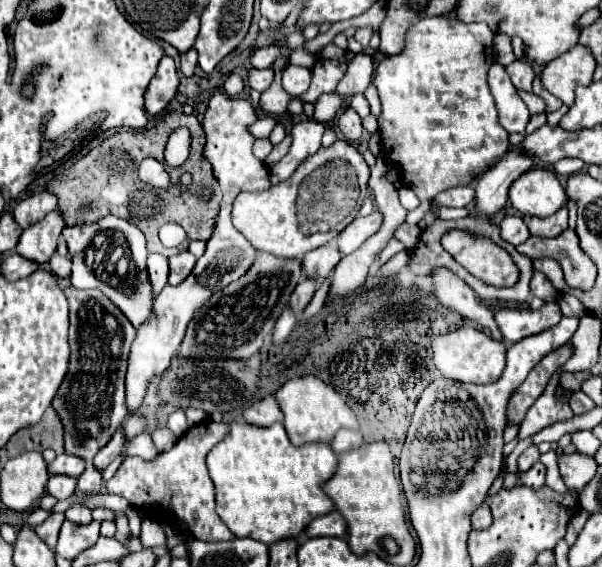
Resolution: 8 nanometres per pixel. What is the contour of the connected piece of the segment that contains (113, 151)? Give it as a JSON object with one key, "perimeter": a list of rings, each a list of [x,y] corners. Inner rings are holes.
{"perimeter":[[[171,112],[153,128],[137,130],[137,132],[135,130],[115,132],[107,140],[103,140],[97,148],[93,148],[87,156],[83,156],[77,164],[73,164],[67,170],[67,174],[49,180],[47,190],[57,196],[57,200],[59,200],[57,210],[61,212],[65,226],[93,224],[93,222],[113,214],[117,218],[129,220],[145,234],[149,252],[163,252],[165,256],[171,256],[175,252],[187,250],[191,240],[205,240],[207,242],[213,234],[213,228],[215,228],[215,216],[219,214],[219,204],[221,204],[219,196],[215,194],[209,204],[199,200],[199,186],[217,182],[213,176],[213,168],[203,154],[203,146],[205,146],[205,132],[203,132],[203,128],[199,128],[197,118],[193,114],[187,116],[183,112]],[[179,126],[185,126],[191,130],[193,142],[191,142],[189,158],[183,166],[179,166],[179,168],[167,166],[173,186],[169,190],[159,190],[159,188],[153,188],[153,186],[141,182],[137,176],[139,162],[149,156],[163,162],[165,144],[169,140],[171,132],[177,130]],[[183,172],[193,172],[193,184],[189,186],[189,190],[179,190],[179,178]],[[167,222],[177,222],[187,232],[187,240],[179,246],[179,250],[167,250],[159,244],[157,230]]]}

